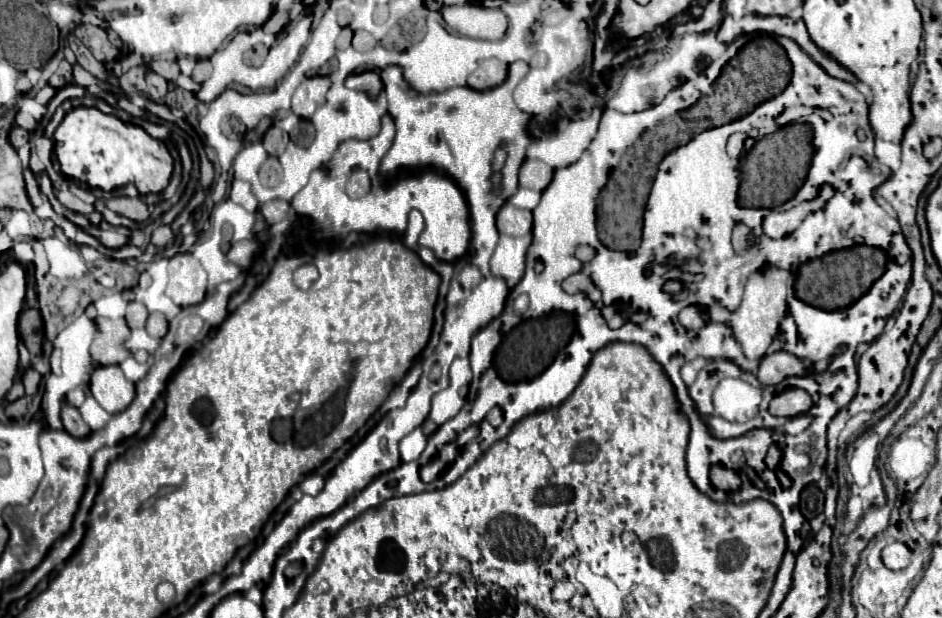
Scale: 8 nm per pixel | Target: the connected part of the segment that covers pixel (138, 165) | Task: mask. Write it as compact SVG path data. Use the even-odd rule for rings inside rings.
M73 108L55 130L55 154L61 172L87 188L115 190L133 184L139 194L159 194L169 184L173 158L161 140L151 138L141 126L125 124L97 108Z

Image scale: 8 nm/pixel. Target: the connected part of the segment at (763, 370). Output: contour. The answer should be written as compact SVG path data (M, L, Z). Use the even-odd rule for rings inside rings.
M773 352L773 354L765 354L759 360L757 380L763 386L771 386L771 384L779 384L787 376L801 376L805 372L807 372L807 364L797 356L789 352Z

